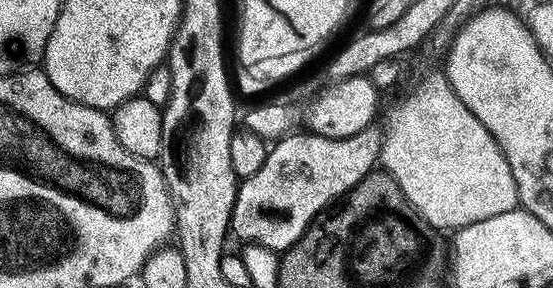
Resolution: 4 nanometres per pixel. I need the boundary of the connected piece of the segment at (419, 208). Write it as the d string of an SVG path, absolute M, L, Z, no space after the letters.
M442 72L428 75L411 94L404 95L403 98L399 100L398 107L391 112L390 119L387 120L386 126L384 125L380 166L385 173L394 177L396 184L400 184L404 196L410 201L410 205L414 208L414 213L418 215L419 219L421 219L427 227L430 225L435 226L438 230L457 232L463 230L468 224L476 224L480 220L488 220L492 216L500 216L504 212L515 210L519 205L515 177L512 174L512 168L508 168L508 160L504 156L504 152L496 144L492 132L488 132L488 128L484 128L484 124L480 124L480 120L476 120L476 116L472 116L472 112L464 104L464 100L460 100L460 96L456 96L452 84L447 80L445 73Z

